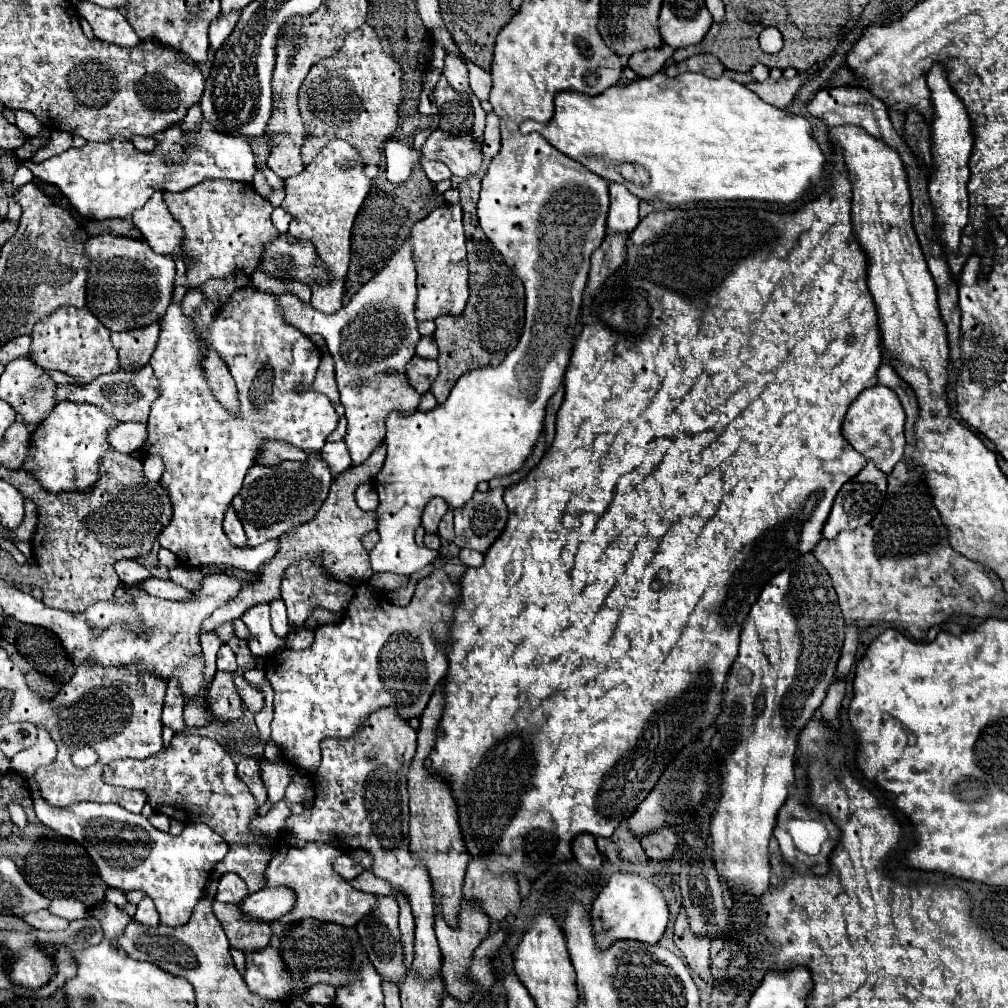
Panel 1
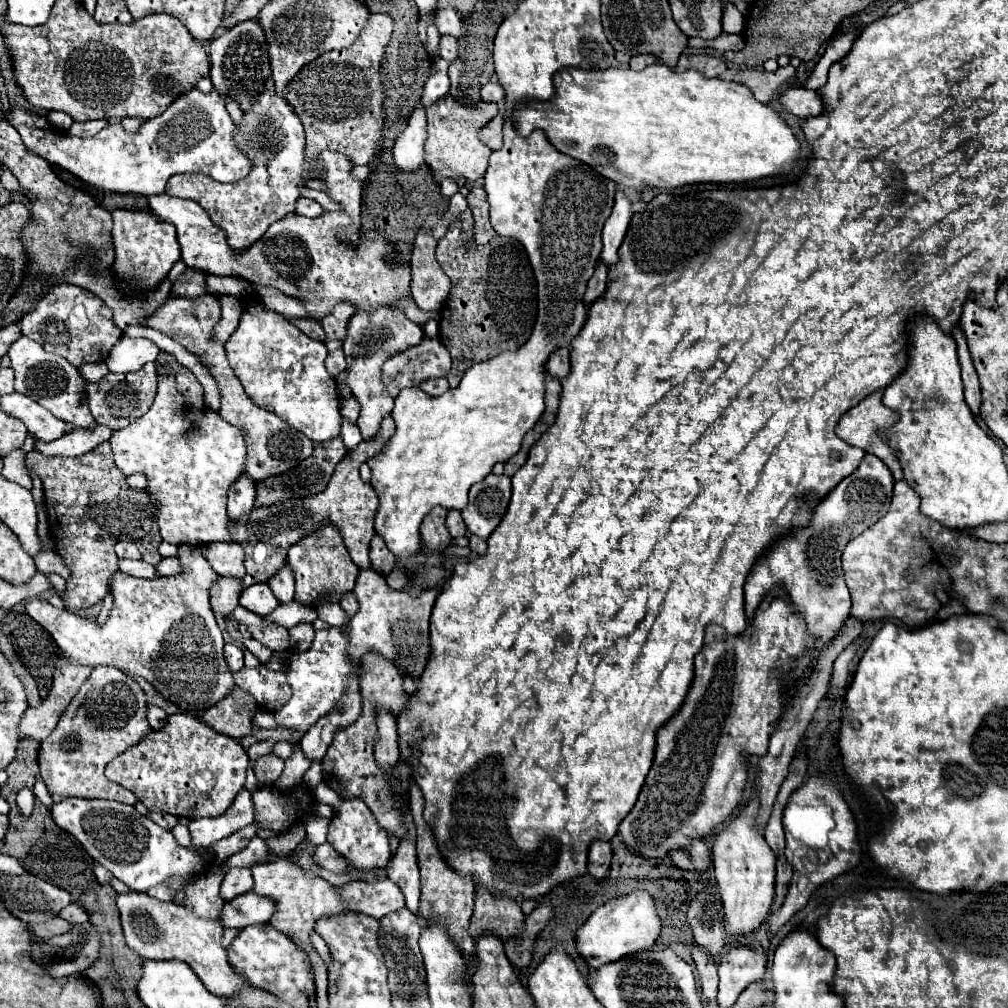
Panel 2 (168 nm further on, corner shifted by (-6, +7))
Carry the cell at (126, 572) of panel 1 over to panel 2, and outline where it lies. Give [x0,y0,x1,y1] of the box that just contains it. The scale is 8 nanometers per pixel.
[115,541,141,559]

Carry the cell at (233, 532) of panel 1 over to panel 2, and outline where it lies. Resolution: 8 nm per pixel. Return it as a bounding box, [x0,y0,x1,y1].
[227,475,255,521]

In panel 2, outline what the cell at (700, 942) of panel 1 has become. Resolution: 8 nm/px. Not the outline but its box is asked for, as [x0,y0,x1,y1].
[693,947,717,1001]

